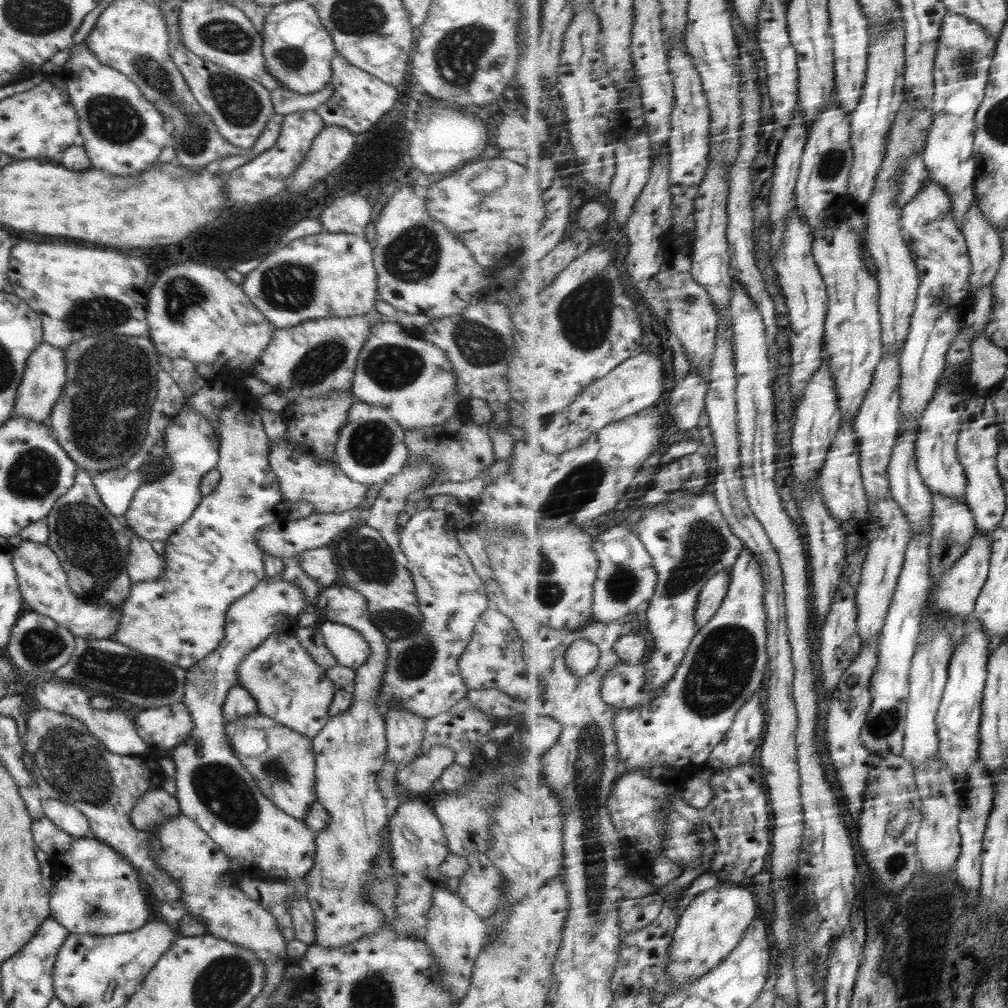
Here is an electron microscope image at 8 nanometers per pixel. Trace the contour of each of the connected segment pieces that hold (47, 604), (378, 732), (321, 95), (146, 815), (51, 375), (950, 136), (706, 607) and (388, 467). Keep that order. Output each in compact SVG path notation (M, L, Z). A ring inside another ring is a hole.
M22 541L18 547L12 547L11 557L18 579L20 596L23 604L35 613L49 616L57 621L59 625L65 626L74 636L82 637L84 640L110 639L114 637L116 623L120 611L110 616L108 620L96 620L94 612L100 612L98 608L102 603L98 601L80 600L72 593L67 583L67 574L61 567L56 553L45 544L30 541Z
M333 584L322 589L314 602L313 610L322 621L334 621L345 624L355 631L361 632L364 640L370 645L371 653L364 665L356 669L353 684L353 703L344 714L329 717L325 727L312 739L315 756L315 791L317 802L328 811L330 822L323 831L315 832L314 864L305 874L305 897L313 908L315 918L315 942L324 948L334 949L348 947L358 939L374 934L383 924L383 914L374 904L361 899L361 890L369 880L369 872L377 862L379 852L383 848L383 832L389 824L389 804L382 796L377 783L377 774L385 763L387 739L385 717L378 710L379 686L386 668L386 637L372 624L367 617L368 601L364 596L345 584Z
M329 82L320 92L298 94L280 86L270 91L271 103L274 112L283 116L300 110L315 110L315 108L329 100L334 89Z
M163 788L148 789L131 812L132 824L141 831L151 832L154 825L178 816L181 812L178 800Z
M42 341L30 354L22 380L16 391L13 416L28 418L48 425L48 418L66 384L65 352Z
M950 13L949 16L946 16L944 28L942 28L940 41L941 41L940 50L938 50L937 64L935 67L935 80L937 90L935 92L935 103L932 106L933 111L935 112L934 124L930 126L930 136L927 142L926 150L923 152L923 155L925 156L925 163L929 168L931 179L936 183L941 184L949 192L950 198L952 199L953 202L953 215L955 216L957 223L960 224L960 227L962 227L963 231L963 224L965 223L967 216L969 216L969 212L972 210L975 200L977 200L976 182L977 177L979 176L980 165L978 164L978 161L974 158L974 151L978 131L978 120L977 120L978 111L980 110L982 104L985 103L985 96L987 95L988 91L990 75L993 68L993 61L994 58L996 57L1000 43L998 42L999 38L997 36L994 36L992 33L989 33L989 30L984 28L984 26L980 26L980 24L976 22L976 20L970 20L968 16L962 16L962 14L954 13Z
M722 571L706 583L702 589L700 606L698 606L697 623L699 628L708 626L714 616L722 608L725 603L726 596L732 584L732 571Z
M355 401L347 412L347 423L341 428L335 444L334 462L352 481L366 486L390 481L408 462L404 429L382 407Z

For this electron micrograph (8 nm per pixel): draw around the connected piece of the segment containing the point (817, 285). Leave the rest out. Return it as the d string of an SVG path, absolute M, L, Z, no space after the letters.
M796 206L795 210L789 214L786 234L774 261L775 270L780 276L781 286L787 298L786 303L789 307L791 322L790 346L793 367L789 384L791 385L791 396L796 404L793 421L797 418L798 405L804 400L810 381L821 370L825 352L825 326L829 315L829 286L826 284L825 276L822 275L821 266L818 265L814 254L815 240L813 226L805 221Z

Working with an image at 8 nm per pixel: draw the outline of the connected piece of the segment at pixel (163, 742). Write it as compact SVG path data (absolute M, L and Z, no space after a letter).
M182 703L142 709L133 720L137 731L150 748L174 748L188 739L194 723Z

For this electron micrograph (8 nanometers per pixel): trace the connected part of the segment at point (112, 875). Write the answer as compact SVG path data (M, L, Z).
M91 835L75 838L65 855L51 860L54 885L50 889L51 917L74 934L128 933L148 923L148 905L138 873L128 859Z

